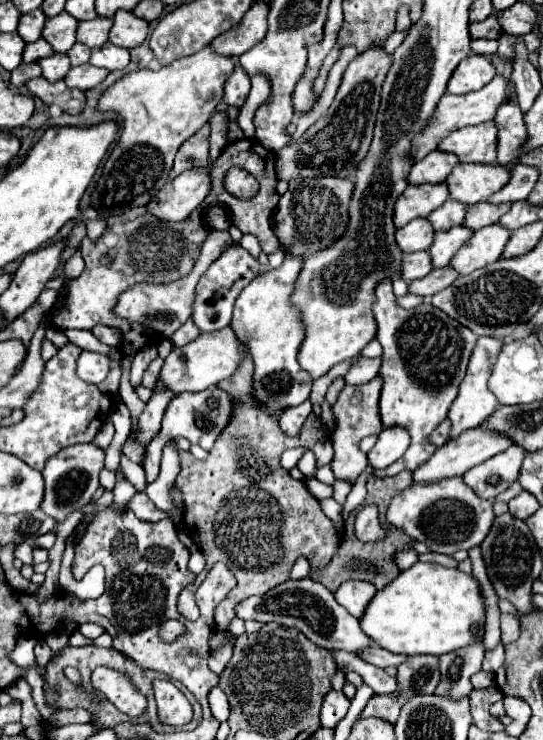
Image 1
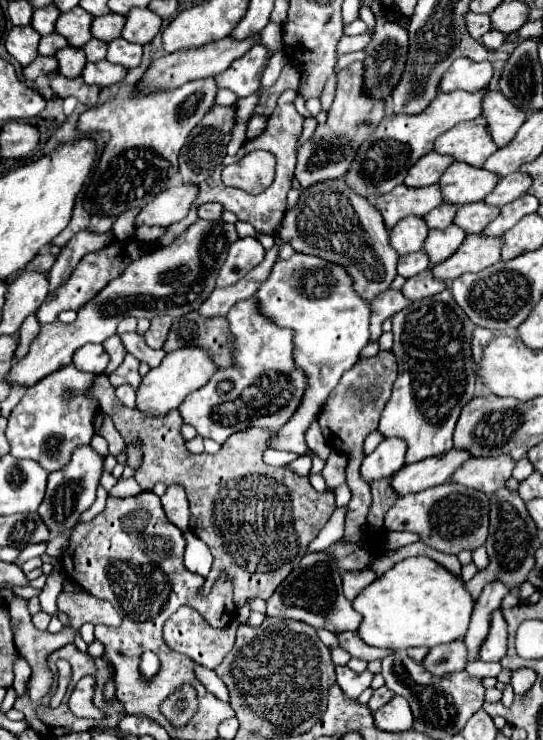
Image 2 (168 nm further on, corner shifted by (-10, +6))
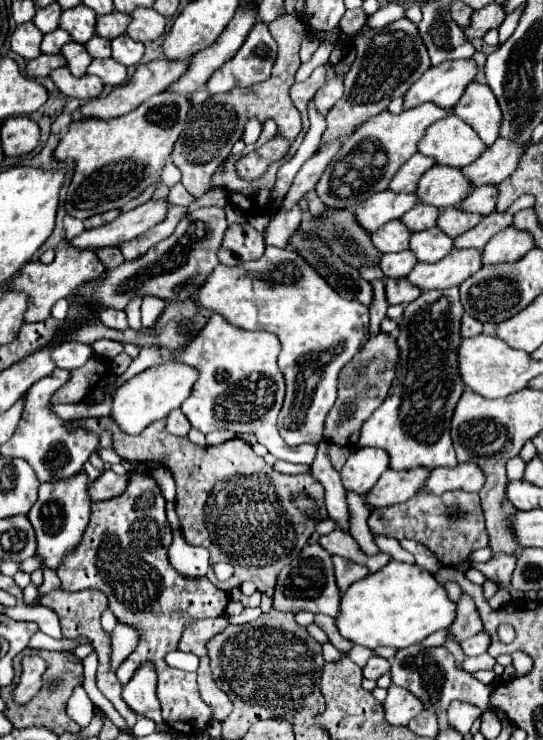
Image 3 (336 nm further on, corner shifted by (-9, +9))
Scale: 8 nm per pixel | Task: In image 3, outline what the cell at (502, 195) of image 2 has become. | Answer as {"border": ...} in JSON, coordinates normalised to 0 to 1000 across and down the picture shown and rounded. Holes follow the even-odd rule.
{"border":[[[878,251],[853,273],[849,281],[856,286],[882,286],[882,289],[904,289],[915,278],[919,257],[915,251]]]}

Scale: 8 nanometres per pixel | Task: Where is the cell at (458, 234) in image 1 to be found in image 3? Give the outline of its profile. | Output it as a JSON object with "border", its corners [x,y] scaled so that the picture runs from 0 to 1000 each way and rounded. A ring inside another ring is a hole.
{"border":[[[790,308],[757,316],[753,332],[772,354],[805,354],[823,346],[834,335],[834,322],[812,314],[812,308]]]}

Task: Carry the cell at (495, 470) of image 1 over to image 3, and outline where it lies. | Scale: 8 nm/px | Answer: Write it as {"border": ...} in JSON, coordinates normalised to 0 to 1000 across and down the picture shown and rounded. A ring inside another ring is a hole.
{"border":[[[853,624],[834,632],[801,632],[783,651],[783,662],[794,668],[816,668],[842,659],[856,665],[882,665],[890,654],[893,638],[871,624]]]}

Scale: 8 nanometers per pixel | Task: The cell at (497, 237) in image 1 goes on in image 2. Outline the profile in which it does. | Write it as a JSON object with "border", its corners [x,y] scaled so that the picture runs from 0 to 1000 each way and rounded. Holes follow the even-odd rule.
{"border":[[[862,318],[851,334],[843,334],[843,339],[829,350],[799,358],[792,366],[799,377],[829,382],[855,369],[880,369],[921,353],[921,334],[924,334],[921,320]]]}

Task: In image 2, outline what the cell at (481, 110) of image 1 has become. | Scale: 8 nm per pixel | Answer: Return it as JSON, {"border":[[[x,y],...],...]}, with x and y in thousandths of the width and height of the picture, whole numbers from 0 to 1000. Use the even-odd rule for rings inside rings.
{"border":[[[895,120],[880,126],[858,126],[858,123],[832,123],[832,126],[810,126],[785,150],[770,155],[726,155],[715,153],[703,166],[689,174],[689,182],[659,199],[652,220],[645,231],[637,231],[637,250],[667,264],[667,266],[685,266],[685,264],[707,264],[722,258],[729,250],[744,247],[744,239],[751,228],[785,207],[796,204],[799,188],[810,185],[818,177],[836,172],[847,164],[877,161],[888,155],[888,131],[895,128]]]}

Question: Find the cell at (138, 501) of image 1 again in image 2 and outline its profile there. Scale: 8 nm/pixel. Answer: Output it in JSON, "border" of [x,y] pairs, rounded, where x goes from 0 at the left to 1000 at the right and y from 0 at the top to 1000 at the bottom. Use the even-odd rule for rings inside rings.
{"border":[[[221,645],[217,650],[214,650],[214,655],[203,661],[203,672],[247,672],[247,669],[254,669],[262,661],[258,661],[258,655],[243,647],[243,645],[236,645],[236,647],[228,647],[228,645]]]}

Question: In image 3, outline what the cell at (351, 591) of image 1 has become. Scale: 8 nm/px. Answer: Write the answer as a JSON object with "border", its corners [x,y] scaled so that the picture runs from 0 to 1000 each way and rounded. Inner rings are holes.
{"border":[[[613,751],[613,762],[617,762],[617,778],[621,778],[621,792],[628,800],[635,800],[650,786],[672,781],[680,776],[680,768],[650,759],[650,757],[635,757],[628,751]]]}

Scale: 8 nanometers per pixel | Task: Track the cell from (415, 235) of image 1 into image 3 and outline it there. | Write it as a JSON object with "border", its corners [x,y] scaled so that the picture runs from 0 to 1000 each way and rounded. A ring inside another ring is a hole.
{"border":[[[720,297],[716,303],[702,305],[694,314],[683,316],[687,330],[694,330],[698,341],[738,341],[753,335],[757,311],[738,297]]]}

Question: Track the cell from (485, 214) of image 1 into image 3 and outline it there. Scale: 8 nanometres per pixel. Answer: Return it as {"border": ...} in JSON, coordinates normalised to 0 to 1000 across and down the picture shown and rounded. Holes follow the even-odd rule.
{"border":[[[820,281],[805,295],[805,305],[834,322],[849,319],[853,314],[860,314],[882,300],[886,300],[886,289],[867,289],[849,281]]]}

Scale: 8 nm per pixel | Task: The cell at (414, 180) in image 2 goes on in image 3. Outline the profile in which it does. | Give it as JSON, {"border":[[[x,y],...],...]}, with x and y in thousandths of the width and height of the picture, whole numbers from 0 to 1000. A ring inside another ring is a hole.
{"border":[[[764,208],[761,214],[753,214],[738,230],[731,232],[731,238],[724,238],[716,257],[724,259],[764,259],[772,241],[794,227],[801,224],[801,216],[794,211],[779,211],[779,208]]]}

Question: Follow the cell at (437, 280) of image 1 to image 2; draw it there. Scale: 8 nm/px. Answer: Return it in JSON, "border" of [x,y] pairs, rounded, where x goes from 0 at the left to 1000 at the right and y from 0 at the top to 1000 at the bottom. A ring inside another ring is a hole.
{"border":[[[792,364],[748,377],[748,382],[740,385],[740,399],[748,399],[748,404],[755,407],[770,407],[770,404],[785,404],[792,399],[803,399],[810,393],[818,393],[825,385],[814,382],[814,380],[803,380],[796,372],[792,372]]]}

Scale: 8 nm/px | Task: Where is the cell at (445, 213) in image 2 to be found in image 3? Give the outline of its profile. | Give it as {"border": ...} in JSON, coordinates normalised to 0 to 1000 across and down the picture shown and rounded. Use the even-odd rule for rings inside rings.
{"border":[[[768,276],[768,281],[761,281],[757,286],[746,286],[746,292],[738,292],[738,297],[753,311],[772,314],[772,311],[805,305],[805,292],[808,292],[808,284],[801,278]]]}

